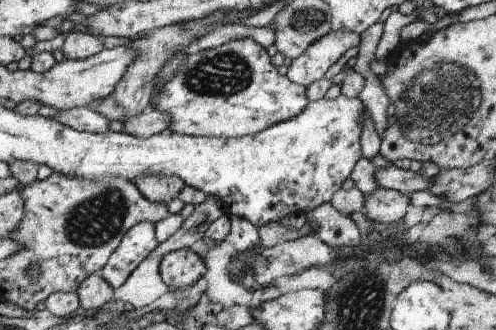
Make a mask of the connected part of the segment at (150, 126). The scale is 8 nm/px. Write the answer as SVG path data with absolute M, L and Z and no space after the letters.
M149 105L139 115L126 119L123 122L122 132L139 139L147 139L167 130L169 124L171 116L168 113L160 112Z

